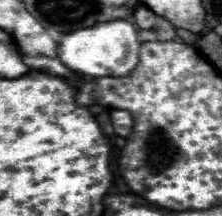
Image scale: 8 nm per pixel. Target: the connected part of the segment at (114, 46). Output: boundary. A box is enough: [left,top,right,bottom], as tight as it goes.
[57,20,139,78]

